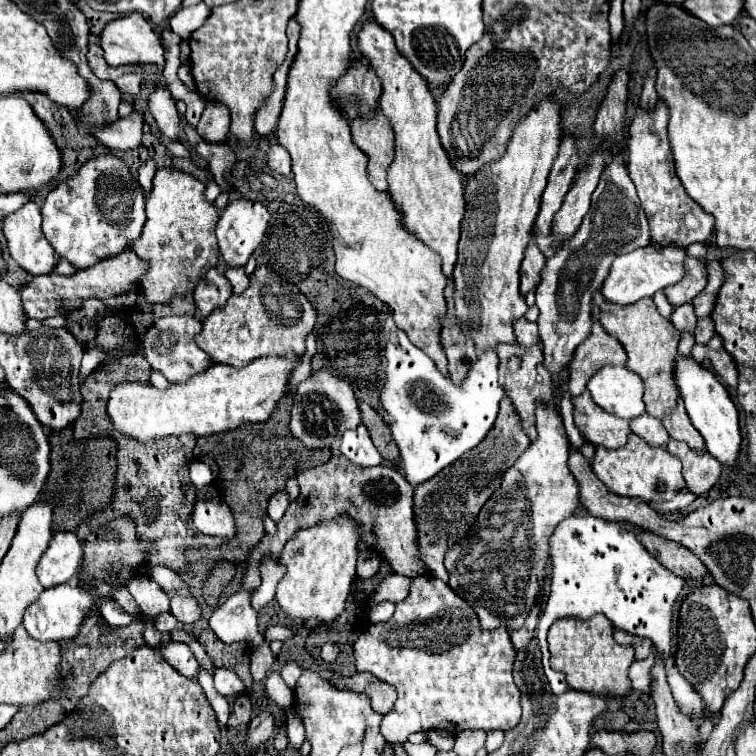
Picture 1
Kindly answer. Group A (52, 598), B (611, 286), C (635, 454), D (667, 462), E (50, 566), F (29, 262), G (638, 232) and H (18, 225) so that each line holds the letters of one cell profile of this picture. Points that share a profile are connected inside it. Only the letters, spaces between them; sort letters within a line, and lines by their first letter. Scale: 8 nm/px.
A
B
C D
E
F H
G

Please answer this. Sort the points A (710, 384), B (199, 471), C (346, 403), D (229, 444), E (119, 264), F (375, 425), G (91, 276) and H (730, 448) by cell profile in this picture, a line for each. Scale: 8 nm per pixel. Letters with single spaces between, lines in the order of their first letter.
A H
B
C
D
E G
F

